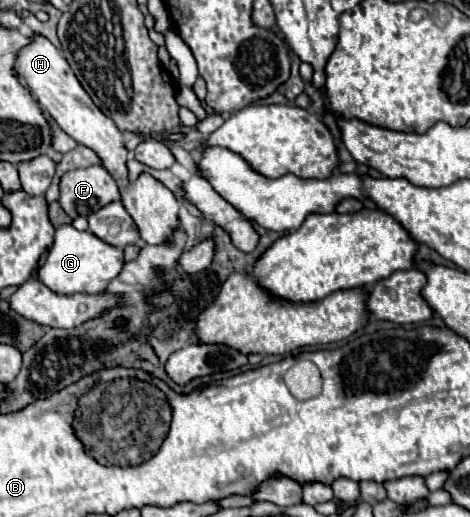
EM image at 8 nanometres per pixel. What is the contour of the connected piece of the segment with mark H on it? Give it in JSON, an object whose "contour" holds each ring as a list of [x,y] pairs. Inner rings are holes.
{"contour":[[[33,36],[33,42],[21,50],[17,58],[17,70],[19,76],[29,84],[33,96],[37,102],[51,114],[51,118],[61,126],[63,132],[67,132],[77,144],[83,144],[91,148],[99,158],[105,170],[109,170],[117,182],[129,180],[127,170],[127,146],[123,132],[117,128],[117,124],[105,116],[89,98],[89,94],[79,84],[77,76],[73,74],[67,60],[61,56],[61,52],[43,36]]]}

